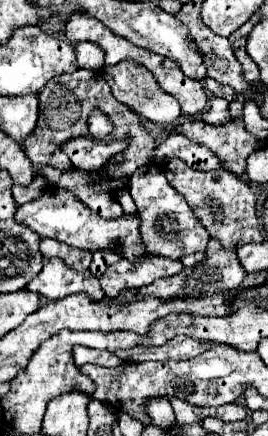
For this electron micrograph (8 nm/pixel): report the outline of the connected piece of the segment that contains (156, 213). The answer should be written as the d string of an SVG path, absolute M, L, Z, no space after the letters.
M146 164L138 168L128 182L128 190L138 206L140 214L140 234L146 244L146 250L154 256L164 258L184 258L194 252L204 252L208 244L208 232L202 222L194 216L188 202L168 184L164 170L156 164Z

